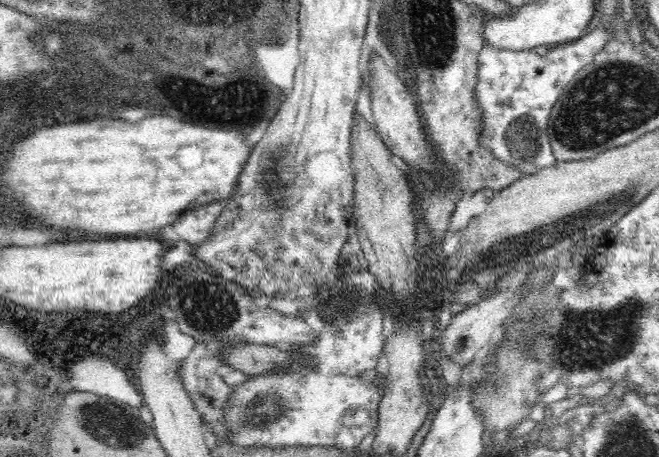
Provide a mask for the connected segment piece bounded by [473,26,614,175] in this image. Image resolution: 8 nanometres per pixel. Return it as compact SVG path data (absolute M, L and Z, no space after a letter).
M599 26L574 42L550 48L545 56L538 56L534 49L516 52L494 49L490 45L484 47L479 55L477 81L473 90L481 108L481 126L484 126L480 145L489 148L498 160L511 164L524 175L536 174L539 170L554 166L558 160L547 134L552 109L566 85L581 68L594 60L600 50L604 50L612 36L609 28Z

